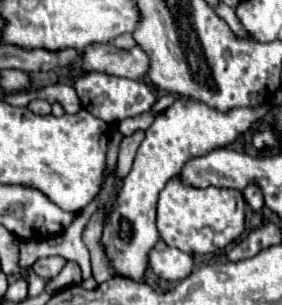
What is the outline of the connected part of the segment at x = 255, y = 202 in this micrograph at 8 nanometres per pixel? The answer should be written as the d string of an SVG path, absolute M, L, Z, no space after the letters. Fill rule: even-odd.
M246 187L244 191L244 199L246 203L252 207L252 211L260 211L262 209L262 195L258 195L258 187Z

